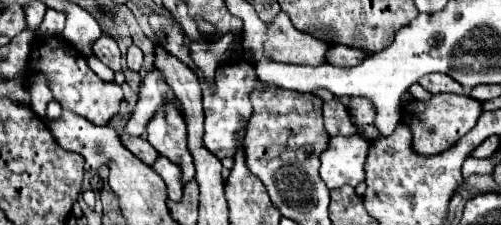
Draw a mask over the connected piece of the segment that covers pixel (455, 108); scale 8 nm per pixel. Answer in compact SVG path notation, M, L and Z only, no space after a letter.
M435 94L429 100L405 102L405 106L401 108L401 122L407 124L413 134L411 148L421 156L435 156L455 146L477 124L479 116L481 116L481 102L459 94L455 96Z

